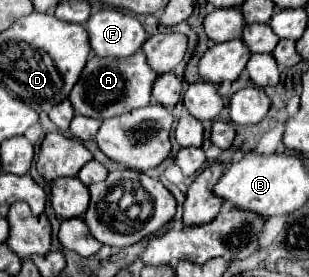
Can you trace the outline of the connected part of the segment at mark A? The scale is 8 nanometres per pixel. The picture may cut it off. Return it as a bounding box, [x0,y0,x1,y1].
[70,51,156,119]

